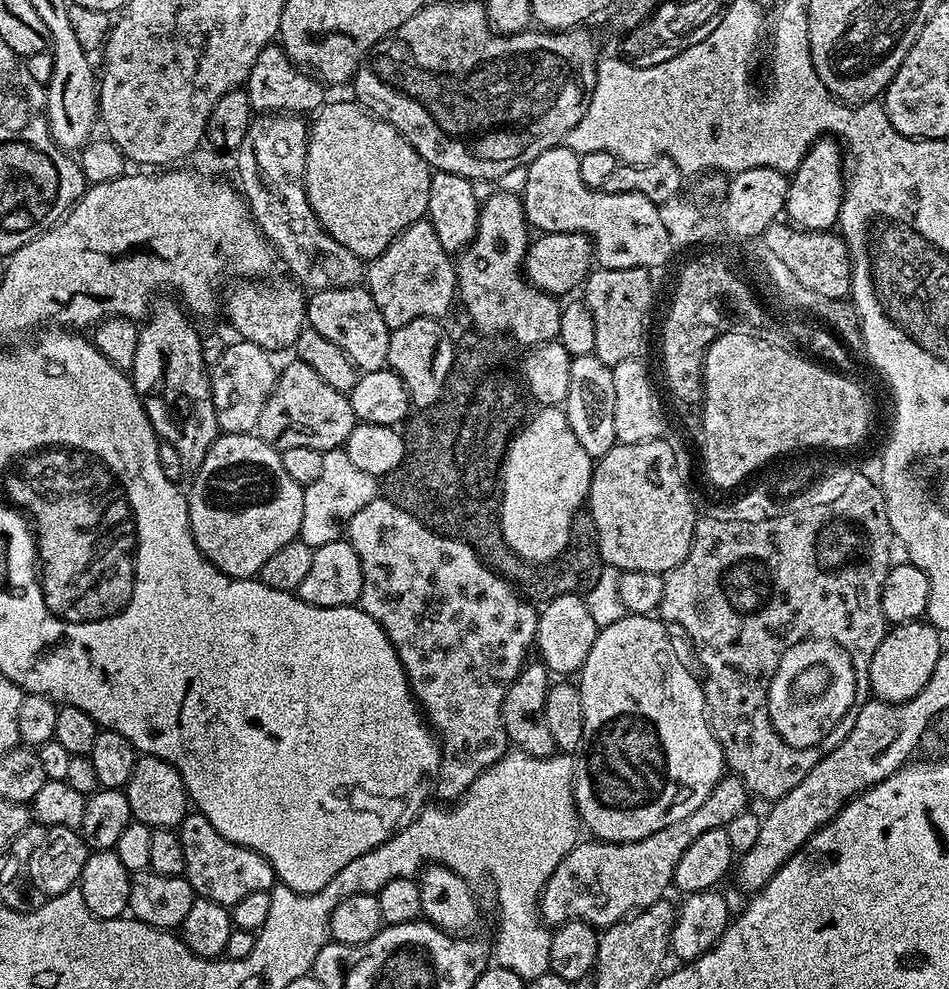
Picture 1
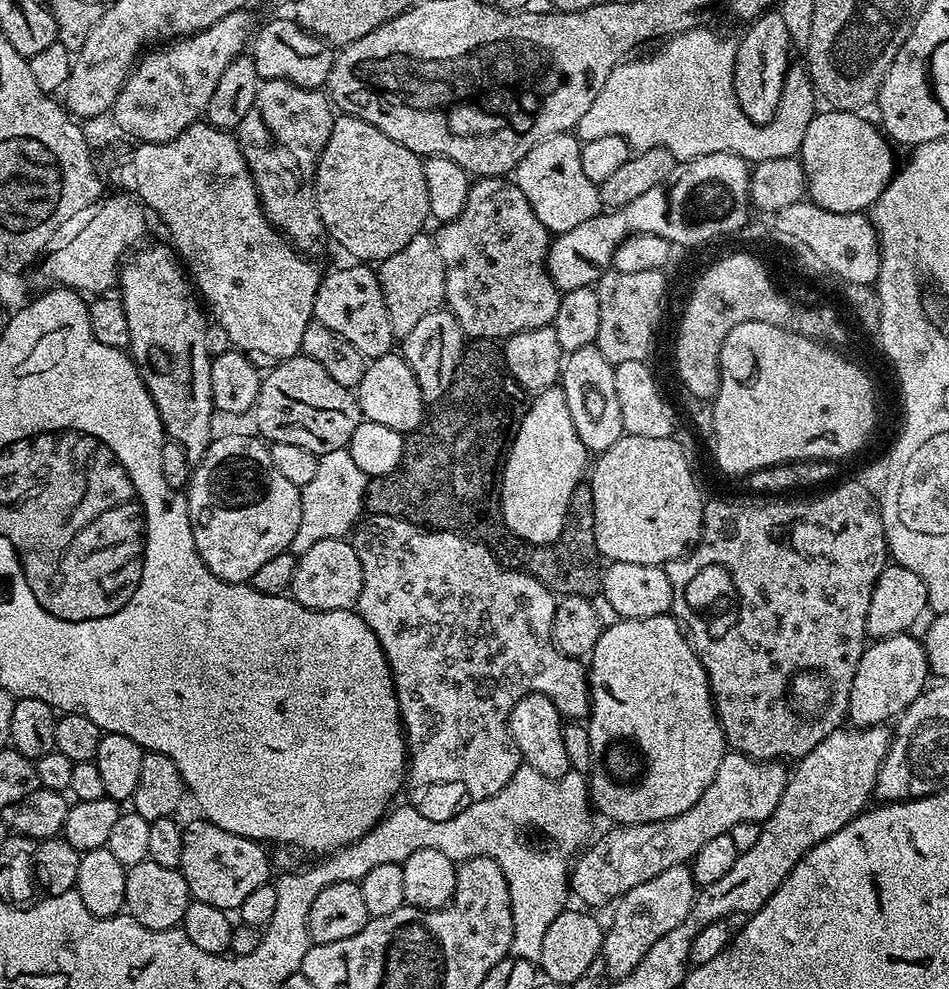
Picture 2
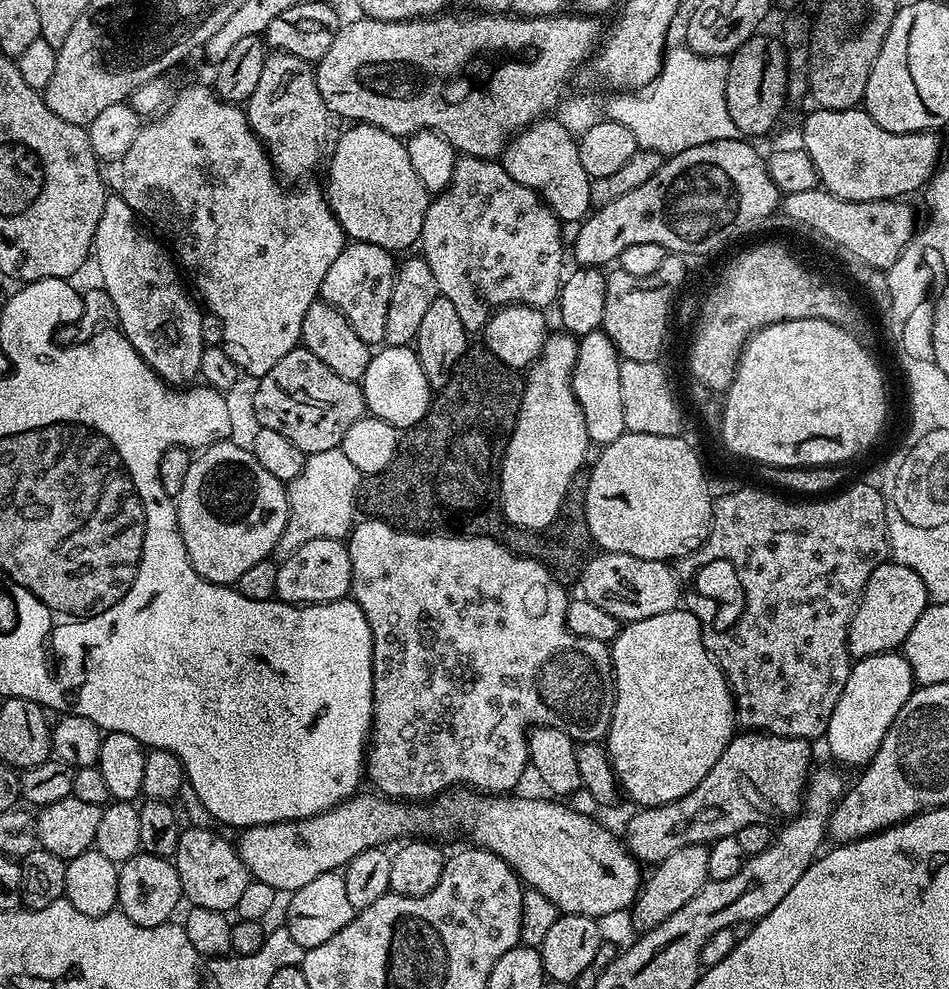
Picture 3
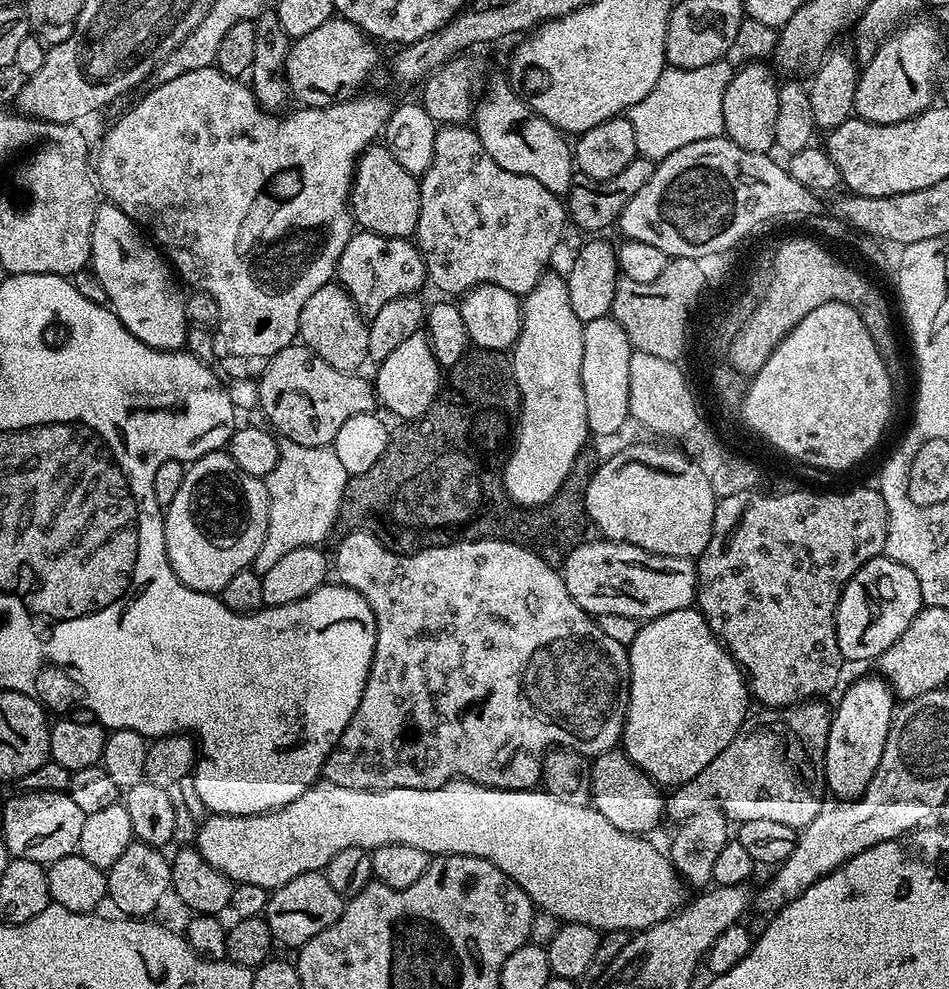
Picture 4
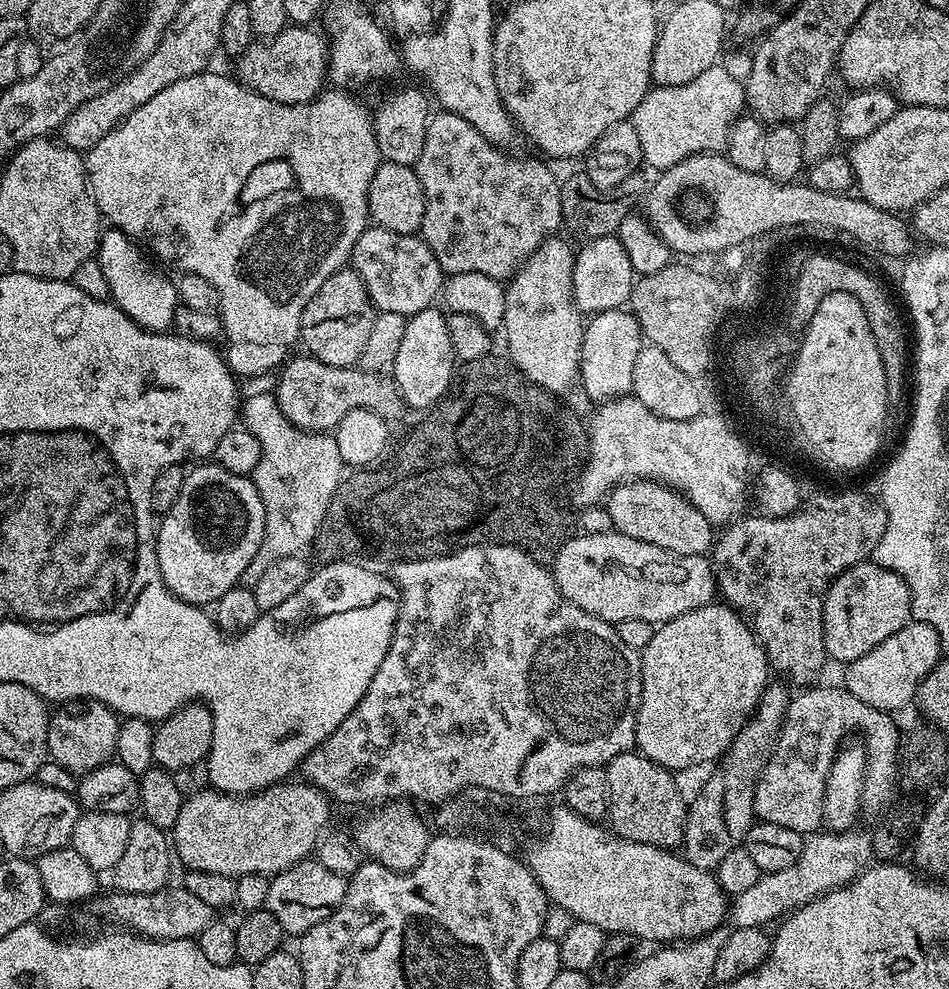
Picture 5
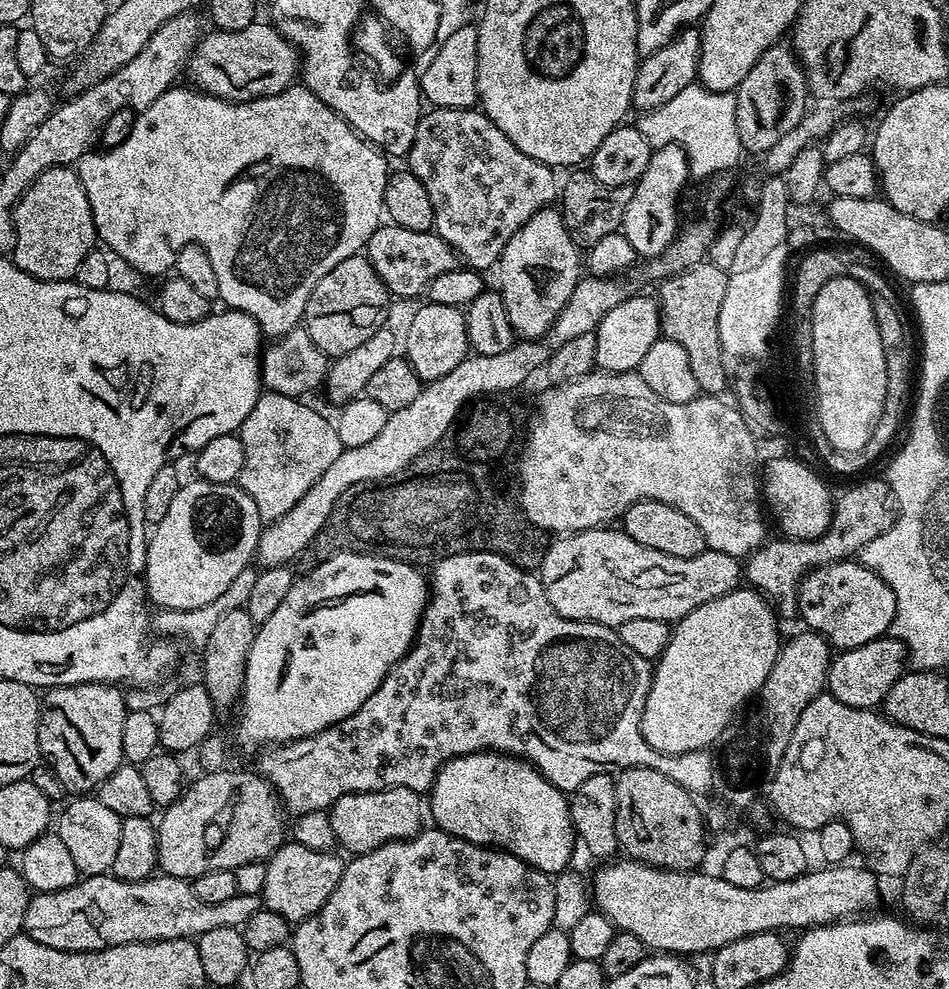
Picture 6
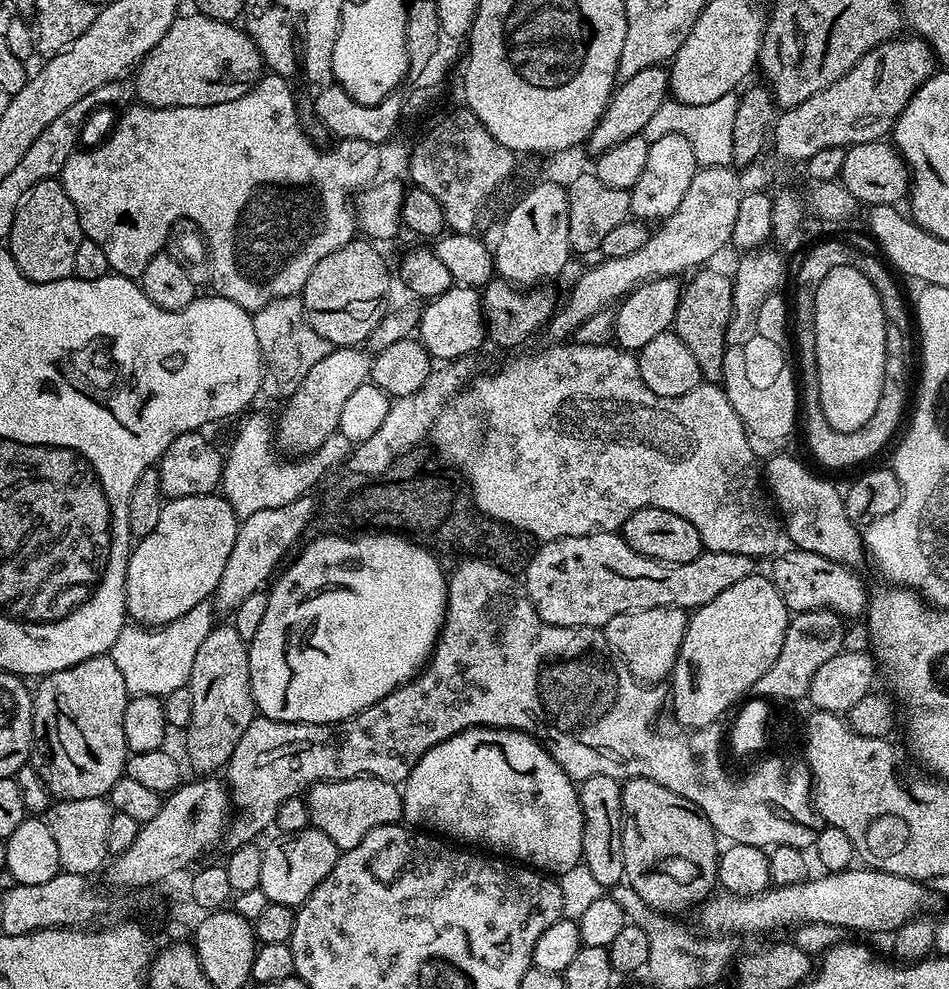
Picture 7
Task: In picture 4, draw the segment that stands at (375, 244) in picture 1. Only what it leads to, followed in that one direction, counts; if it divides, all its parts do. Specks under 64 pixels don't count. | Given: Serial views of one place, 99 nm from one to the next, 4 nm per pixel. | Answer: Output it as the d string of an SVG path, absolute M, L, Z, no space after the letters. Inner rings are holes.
M370 146L364 153L361 154L359 160L356 161L356 174L352 178L352 194L350 197L350 203L352 206L352 218L353 221L363 231L373 232L379 236L403 236L405 238L411 237L416 231L418 226L418 214L420 213L420 182L419 179L413 173L406 170L406 166L402 166L402 162L398 162L398 158L394 158L391 148L387 146L381 146L381 148L376 148L380 146Z

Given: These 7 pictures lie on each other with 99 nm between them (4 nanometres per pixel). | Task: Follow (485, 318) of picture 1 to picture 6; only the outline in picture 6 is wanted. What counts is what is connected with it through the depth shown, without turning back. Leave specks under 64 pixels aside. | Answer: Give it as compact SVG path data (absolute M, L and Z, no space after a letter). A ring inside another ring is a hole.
M429 107L421 115L414 130L414 142L406 157L406 168L416 175L418 182L426 186L430 194L430 206L434 206L432 227L464 260L469 269L485 270L497 263L510 238L540 208L551 205L558 196L558 176L547 164L522 154L494 122L475 107L433 108Z

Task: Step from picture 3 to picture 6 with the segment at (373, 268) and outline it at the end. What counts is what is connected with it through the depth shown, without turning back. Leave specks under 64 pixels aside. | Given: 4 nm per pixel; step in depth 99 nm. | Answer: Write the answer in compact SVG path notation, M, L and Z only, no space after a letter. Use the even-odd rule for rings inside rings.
M391 222L381 223L380 227L374 230L374 234L370 234L366 255L378 278L382 278L393 297L416 296L419 292L421 295L427 289L429 281L438 274L455 272L458 268L456 252L441 236L437 236L435 231L406 230Z

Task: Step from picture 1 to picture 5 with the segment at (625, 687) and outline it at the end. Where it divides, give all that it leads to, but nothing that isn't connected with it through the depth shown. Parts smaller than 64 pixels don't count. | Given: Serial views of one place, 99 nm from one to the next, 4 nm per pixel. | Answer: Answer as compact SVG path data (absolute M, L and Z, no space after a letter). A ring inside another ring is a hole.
M713 602L698 610L690 610L678 618L667 620L666 623L659 625L653 631L650 642L642 650L640 665L642 666L642 690L640 692L640 709L636 715L636 748L640 755L650 758L655 764L661 764L663 768L669 770L696 768L699 764L709 763L708 765L711 765L713 762L719 761L731 746L736 735L742 730L742 726L753 719L764 689L770 683L768 656L764 652L764 647L758 643L755 634L748 627L748 621L735 608L730 608L723 602Z

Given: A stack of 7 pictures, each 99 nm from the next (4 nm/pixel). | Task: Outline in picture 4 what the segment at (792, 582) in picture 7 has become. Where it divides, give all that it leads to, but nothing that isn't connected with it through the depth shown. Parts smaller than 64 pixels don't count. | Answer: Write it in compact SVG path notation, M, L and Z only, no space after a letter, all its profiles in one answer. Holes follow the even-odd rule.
M886 554L870 558L870 562L866 562L866 566L862 566L856 571L854 578L850 578L836 607L836 637L841 657L845 661L879 661L880 655L886 650L890 650L890 646L894 646L894 642L898 642L898 638L902 638L906 626L910 626L910 622L914 622L914 618L923 607L925 607L925 602L922 598L922 590L918 586L918 578L914 578L914 570L906 570L906 566L894 562Z

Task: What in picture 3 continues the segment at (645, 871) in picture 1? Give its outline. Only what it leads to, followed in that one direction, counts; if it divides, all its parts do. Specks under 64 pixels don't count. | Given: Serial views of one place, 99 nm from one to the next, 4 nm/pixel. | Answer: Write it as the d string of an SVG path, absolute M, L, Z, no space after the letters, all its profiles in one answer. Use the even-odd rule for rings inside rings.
M741 731L733 735L726 750L722 750L722 758L714 762L710 774L690 794L666 806L636 810L622 831L622 839L641 865L655 866L670 858L674 850L691 844L709 845L718 838L735 836L742 826L771 825L772 820L791 818L802 808L813 767L812 748L809 741L798 738Z

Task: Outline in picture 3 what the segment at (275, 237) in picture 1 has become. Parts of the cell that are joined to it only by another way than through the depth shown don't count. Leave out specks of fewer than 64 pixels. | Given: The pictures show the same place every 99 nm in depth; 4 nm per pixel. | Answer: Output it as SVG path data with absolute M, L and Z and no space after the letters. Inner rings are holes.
M269 51L262 62L262 78L258 78L254 94L246 101L246 115L252 132L267 150L272 167L285 181L302 179L319 162L328 136L330 113L318 94L309 61Z

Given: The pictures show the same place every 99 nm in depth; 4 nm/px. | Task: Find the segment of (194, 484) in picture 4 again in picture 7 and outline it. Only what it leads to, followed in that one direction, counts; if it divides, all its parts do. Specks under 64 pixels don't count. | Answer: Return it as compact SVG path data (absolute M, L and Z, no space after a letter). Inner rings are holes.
M223 495L169 499L162 514L158 514L158 526L154 526L150 534L135 541L128 559L126 576L128 616L137 625L161 626L174 622L176 618L186 614L186 610L194 610L194 606L205 603L215 593L222 578L222 570L226 570L226 561L230 558L230 550L234 548L234 538L239 529L240 520L236 511Z

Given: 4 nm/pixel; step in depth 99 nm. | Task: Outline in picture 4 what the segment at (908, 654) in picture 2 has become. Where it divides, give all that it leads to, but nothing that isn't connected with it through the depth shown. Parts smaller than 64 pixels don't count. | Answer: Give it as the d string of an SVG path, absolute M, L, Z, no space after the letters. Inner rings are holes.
M879 675L864 676L856 680L840 696L832 712L830 734L826 738L824 755L824 784L840 802L856 800L870 786L878 762L882 762L882 750L886 750L886 738L894 715L894 697L888 683Z

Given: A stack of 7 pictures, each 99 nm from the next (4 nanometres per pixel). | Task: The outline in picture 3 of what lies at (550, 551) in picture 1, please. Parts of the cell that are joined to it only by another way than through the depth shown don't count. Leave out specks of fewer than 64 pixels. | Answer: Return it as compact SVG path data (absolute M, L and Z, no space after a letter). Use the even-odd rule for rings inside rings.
M563 330L553 331L545 340L536 361L527 369L522 384L524 393L520 399L520 413L504 451L504 461L500 464L501 503L504 516L511 525L539 530L553 524L565 507L564 495L567 494L576 471L583 466L584 455L590 449L586 418L582 418L582 406L578 406L578 398L574 398L572 389L577 343L577 337Z

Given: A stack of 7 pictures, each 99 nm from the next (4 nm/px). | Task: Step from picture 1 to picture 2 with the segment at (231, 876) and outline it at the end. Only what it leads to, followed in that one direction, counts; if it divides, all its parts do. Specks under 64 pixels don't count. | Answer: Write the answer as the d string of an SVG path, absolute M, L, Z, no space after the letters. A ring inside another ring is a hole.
M197 818L182 828L182 858L180 873L186 878L188 894L192 900L218 906L226 913L239 910L248 895L258 886L269 883L272 864L264 853L265 845L259 840L242 838L222 830L222 826Z

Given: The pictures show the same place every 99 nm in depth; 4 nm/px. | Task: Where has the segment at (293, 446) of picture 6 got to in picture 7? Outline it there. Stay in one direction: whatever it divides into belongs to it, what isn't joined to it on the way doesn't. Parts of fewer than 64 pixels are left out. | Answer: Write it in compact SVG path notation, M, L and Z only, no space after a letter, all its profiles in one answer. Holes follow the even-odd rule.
M260 412L247 416L239 421L240 429L232 440L232 449L224 456L224 474L220 478L222 495L230 502L237 517L243 518L250 514L258 514L258 510L286 506L298 497L311 493L311 488L319 482L320 475L340 455L340 459L345 455L345 445L332 442L303 458L282 458L273 444L273 417L263 416Z

